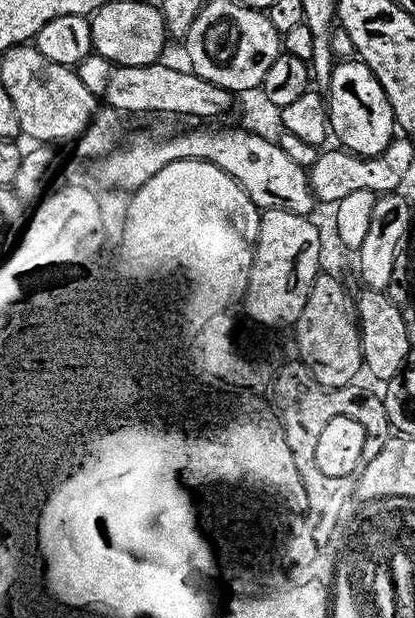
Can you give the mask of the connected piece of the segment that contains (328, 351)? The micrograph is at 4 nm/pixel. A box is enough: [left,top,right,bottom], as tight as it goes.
[293,273,363,389]

